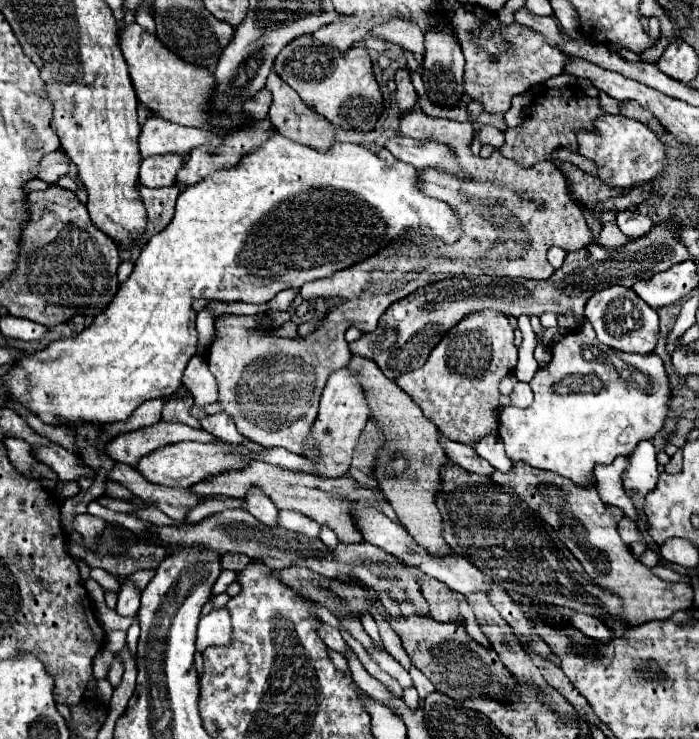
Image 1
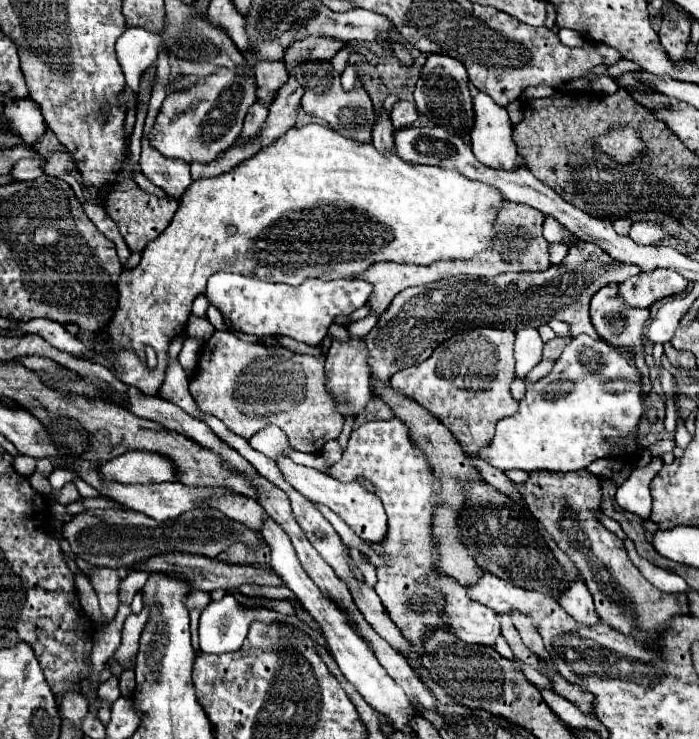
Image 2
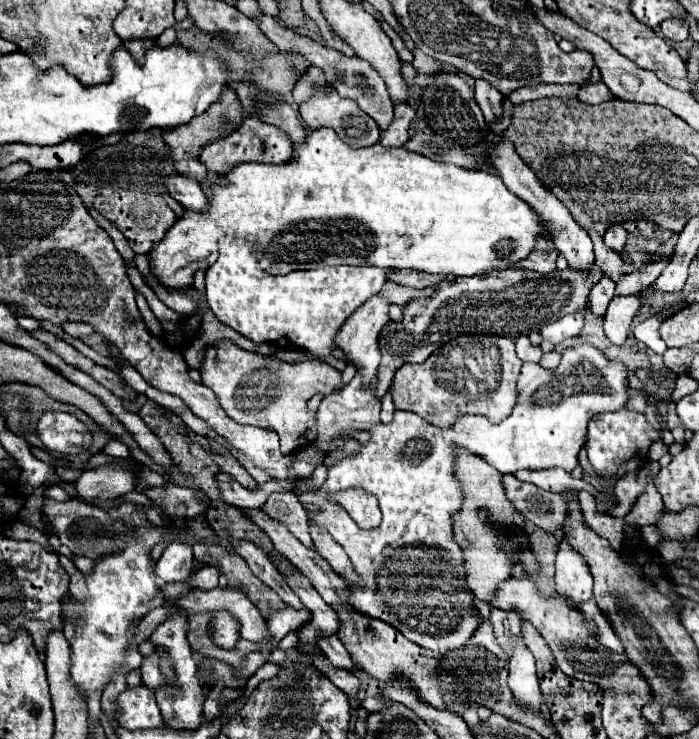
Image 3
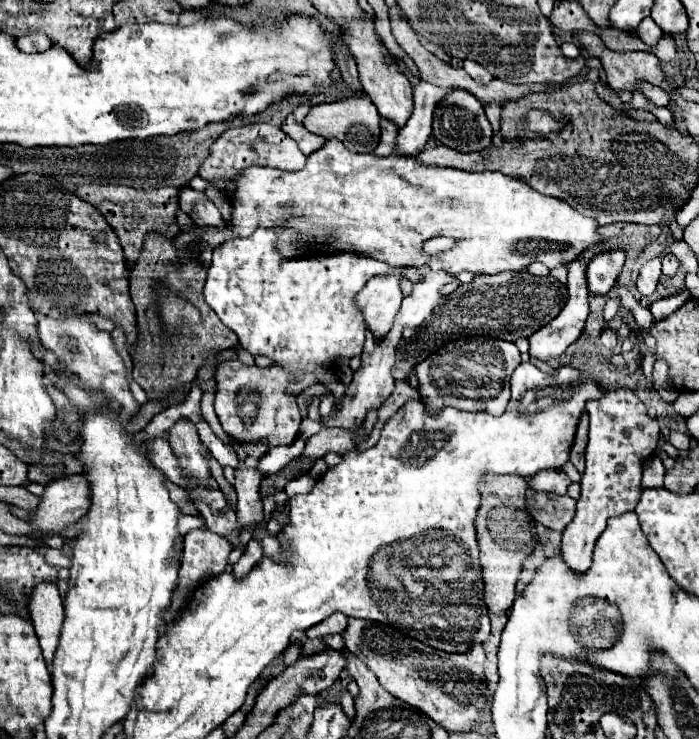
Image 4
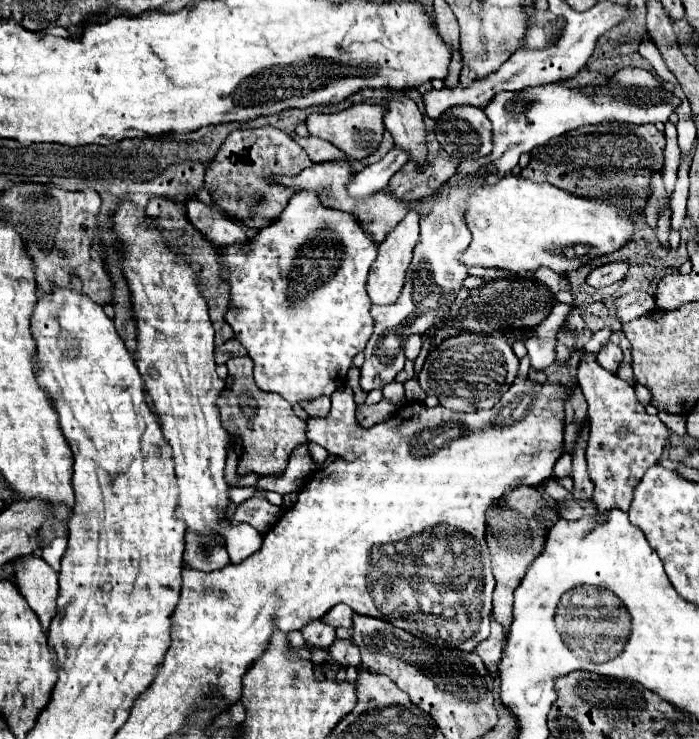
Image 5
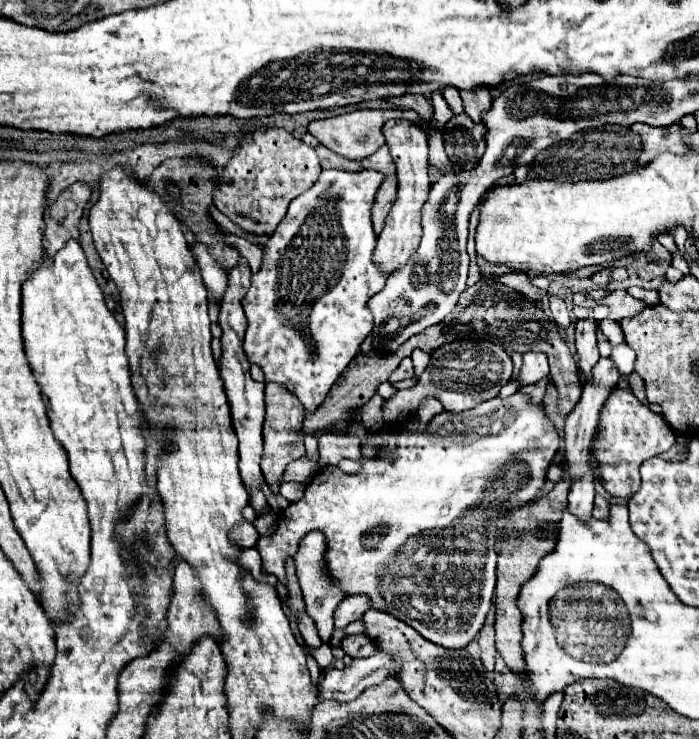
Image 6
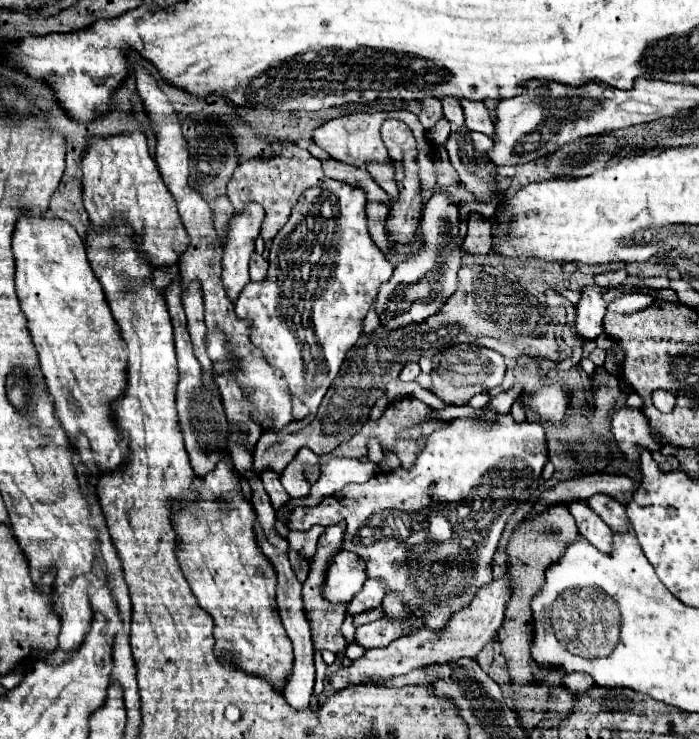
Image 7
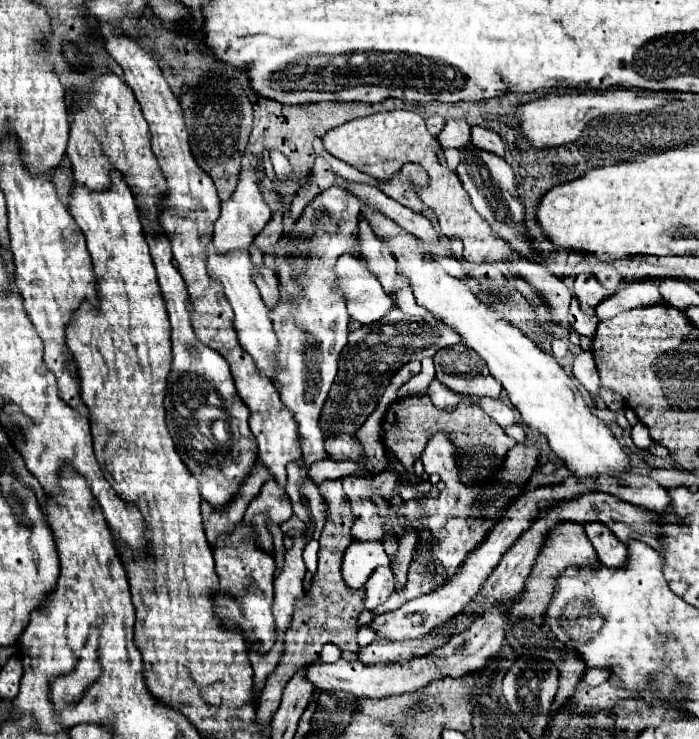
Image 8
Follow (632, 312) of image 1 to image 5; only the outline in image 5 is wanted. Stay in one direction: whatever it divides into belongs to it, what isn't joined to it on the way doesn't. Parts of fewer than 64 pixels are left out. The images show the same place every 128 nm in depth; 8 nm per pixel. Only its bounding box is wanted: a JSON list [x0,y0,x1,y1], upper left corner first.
[586,262,628,288]

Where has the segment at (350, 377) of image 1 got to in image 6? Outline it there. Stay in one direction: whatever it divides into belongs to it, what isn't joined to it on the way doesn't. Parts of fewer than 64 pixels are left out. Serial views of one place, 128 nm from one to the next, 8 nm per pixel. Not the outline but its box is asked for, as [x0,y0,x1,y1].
[374,120,430,274]

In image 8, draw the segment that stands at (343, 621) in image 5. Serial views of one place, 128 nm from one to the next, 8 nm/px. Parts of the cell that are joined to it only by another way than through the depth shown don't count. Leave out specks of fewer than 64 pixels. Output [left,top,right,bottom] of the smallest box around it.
[366,568,394,610]

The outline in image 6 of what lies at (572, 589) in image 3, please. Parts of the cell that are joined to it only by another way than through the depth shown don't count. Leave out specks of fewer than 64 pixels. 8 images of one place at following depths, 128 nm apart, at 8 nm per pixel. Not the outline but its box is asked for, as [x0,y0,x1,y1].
[576,318,676,498]

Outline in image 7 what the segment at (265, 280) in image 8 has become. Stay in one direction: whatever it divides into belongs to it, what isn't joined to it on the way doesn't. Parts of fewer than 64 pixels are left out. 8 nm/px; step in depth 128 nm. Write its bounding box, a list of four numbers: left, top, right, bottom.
[250,256,268,282]

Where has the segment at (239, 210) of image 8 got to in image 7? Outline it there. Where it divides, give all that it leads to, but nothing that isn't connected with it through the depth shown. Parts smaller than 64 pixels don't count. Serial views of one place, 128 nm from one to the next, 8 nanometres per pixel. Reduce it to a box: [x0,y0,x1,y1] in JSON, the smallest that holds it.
[222,202,262,300]

